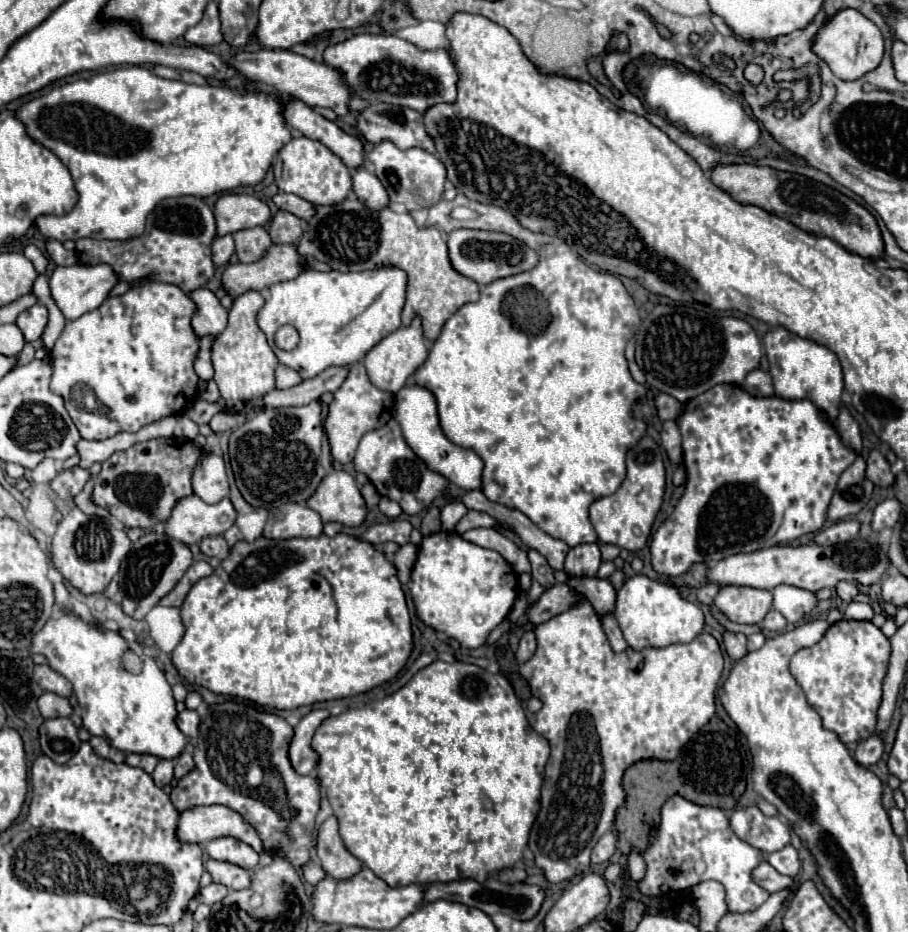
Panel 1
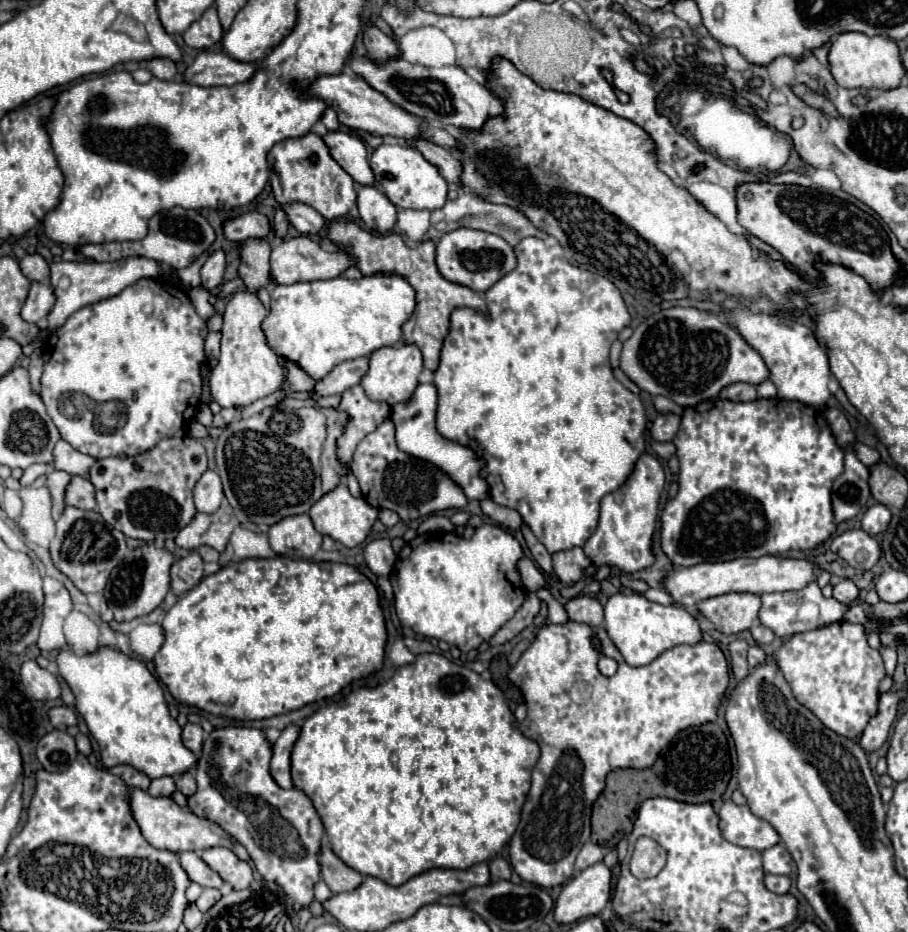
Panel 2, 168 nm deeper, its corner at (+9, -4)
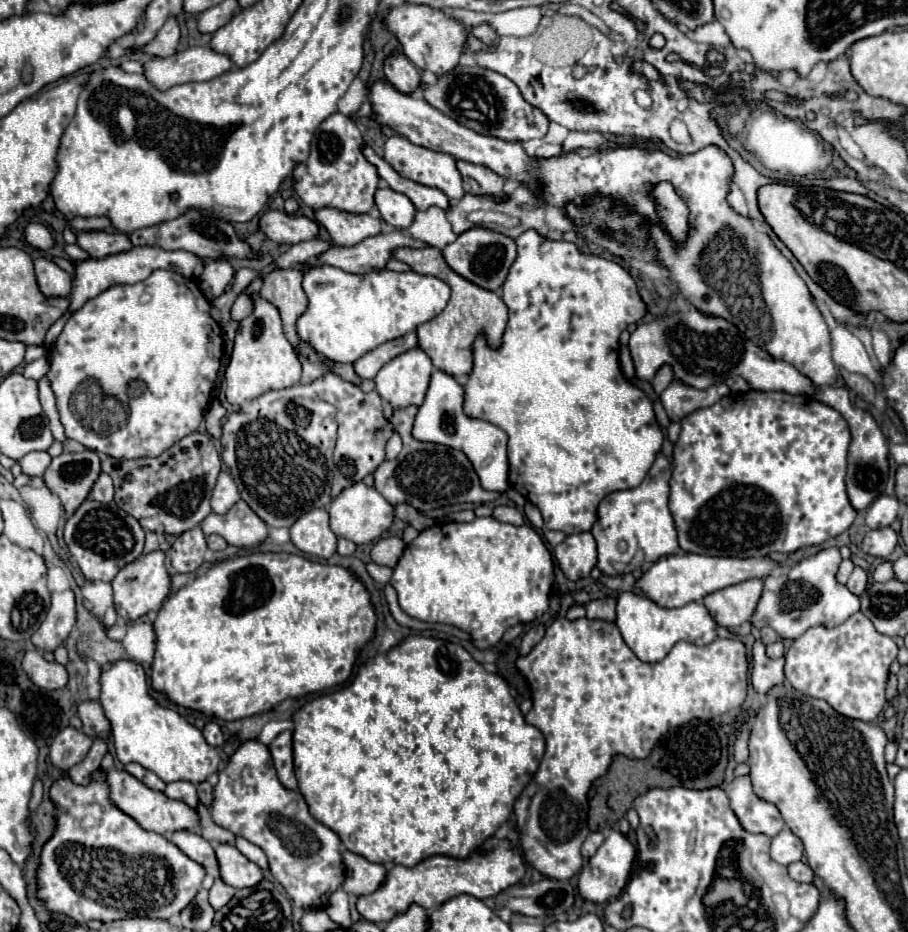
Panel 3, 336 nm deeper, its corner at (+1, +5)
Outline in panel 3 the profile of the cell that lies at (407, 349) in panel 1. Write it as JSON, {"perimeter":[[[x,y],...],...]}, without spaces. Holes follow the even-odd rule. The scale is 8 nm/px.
{"perimeter":[[[410,349],[390,363],[386,363],[376,375],[376,391],[384,401],[388,401],[394,409],[402,409],[408,405],[422,405],[430,375],[432,361],[422,349]]]}

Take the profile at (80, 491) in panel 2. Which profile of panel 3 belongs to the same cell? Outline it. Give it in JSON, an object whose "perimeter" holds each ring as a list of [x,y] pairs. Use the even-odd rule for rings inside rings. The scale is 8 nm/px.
{"perimeter":[[[100,473],[98,481],[94,483],[94,487],[90,491],[90,497],[100,503],[114,501],[114,485],[112,485],[112,479],[108,477],[108,473]]]}

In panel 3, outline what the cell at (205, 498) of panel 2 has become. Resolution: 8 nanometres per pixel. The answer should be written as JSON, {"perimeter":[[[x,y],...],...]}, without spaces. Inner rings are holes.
{"perimeter":[[[220,473],[218,483],[216,483],[216,489],[212,493],[212,511],[224,515],[224,513],[228,513],[228,509],[238,499],[240,499],[240,493],[238,493],[238,487],[232,481],[232,477],[228,473]]]}

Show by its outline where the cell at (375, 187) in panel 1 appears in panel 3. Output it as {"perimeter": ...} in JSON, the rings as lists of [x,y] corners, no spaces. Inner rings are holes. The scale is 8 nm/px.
{"perimeter":[[[382,187],[376,191],[376,207],[382,215],[382,221],[396,229],[410,227],[416,215],[414,203],[406,195],[396,193],[390,187]]]}

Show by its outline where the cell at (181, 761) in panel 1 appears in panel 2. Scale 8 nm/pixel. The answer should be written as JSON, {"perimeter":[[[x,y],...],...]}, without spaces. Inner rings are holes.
{"perimeter":[[[190,770],[184,772],[184,774],[180,774],[180,776],[176,776],[174,782],[176,782],[176,788],[178,788],[184,796],[190,796],[190,794],[196,792],[196,780],[194,780],[194,774],[192,774]]]}

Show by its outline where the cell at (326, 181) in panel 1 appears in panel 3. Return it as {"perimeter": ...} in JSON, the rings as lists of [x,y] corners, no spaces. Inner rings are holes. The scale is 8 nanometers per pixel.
{"perimeter":[[[342,113],[328,117],[312,137],[308,161],[296,165],[294,169],[296,193],[300,199],[312,209],[334,207],[356,215],[368,213],[374,207],[374,193],[378,189],[380,175],[376,173],[376,167],[364,157],[364,145],[364,135],[352,117]]]}

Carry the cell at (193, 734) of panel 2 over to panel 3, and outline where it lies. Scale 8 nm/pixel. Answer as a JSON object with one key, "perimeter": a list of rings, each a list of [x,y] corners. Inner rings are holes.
{"perimeter":[[[210,721],[210,723],[206,723],[206,727],[204,727],[204,739],[208,741],[208,745],[214,745],[214,747],[218,747],[218,745],[224,745],[226,743],[226,739],[224,739],[224,733],[222,733],[222,729],[220,729],[220,725],[218,723],[214,723],[214,721]]]}

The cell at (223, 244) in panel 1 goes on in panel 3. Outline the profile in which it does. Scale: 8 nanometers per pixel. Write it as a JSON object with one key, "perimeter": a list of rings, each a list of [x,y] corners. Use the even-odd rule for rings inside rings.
{"perimeter":[[[226,259],[210,261],[200,277],[200,291],[204,293],[204,297],[208,297],[208,301],[214,301],[226,291],[232,279],[234,279],[234,271]]]}

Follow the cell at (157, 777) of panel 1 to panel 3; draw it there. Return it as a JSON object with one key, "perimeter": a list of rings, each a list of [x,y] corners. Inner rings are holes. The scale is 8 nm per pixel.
{"perimeter":[[[176,781],[176,783],[168,783],[166,785],[166,791],[164,795],[168,799],[174,799],[174,801],[184,801],[188,807],[196,809],[198,807],[198,795],[196,795],[196,787],[192,783],[186,783],[186,781]]]}

